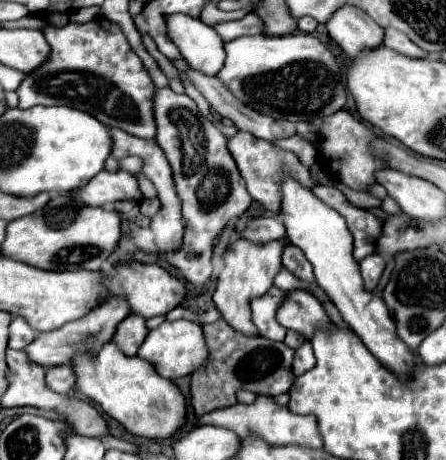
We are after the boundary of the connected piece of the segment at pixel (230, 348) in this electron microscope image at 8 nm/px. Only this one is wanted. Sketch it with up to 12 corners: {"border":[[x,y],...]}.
{"border":[[201,327],[209,357],[191,375],[197,417],[237,403],[239,387],[287,393],[295,351]]}

